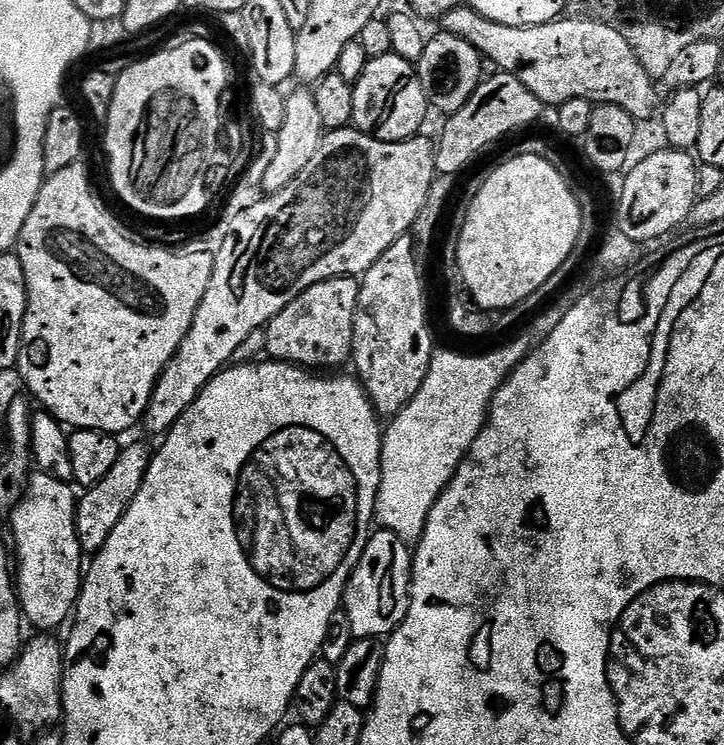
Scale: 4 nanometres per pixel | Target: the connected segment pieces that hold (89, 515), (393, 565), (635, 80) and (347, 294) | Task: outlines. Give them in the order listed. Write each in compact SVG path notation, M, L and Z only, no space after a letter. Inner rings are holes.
M125 443L120 449L114 466L110 466L106 478L102 478L102 482L87 489L83 493L84 496L79 497L76 505L76 534L80 538L80 547L85 553L99 552L100 547L106 542L106 538L110 538L110 534L114 530L114 526L118 526L122 514L126 514L130 502L134 502L134 498L146 478L146 470L150 466L153 455L151 447L148 449L144 444Z
M376 530L369 535L362 558L344 587L342 610L350 618L353 637L362 640L387 638L406 618L412 587L412 558L409 545L404 544L398 534Z
M461 6L442 17L442 28L443 31L454 34L454 38L470 42L470 46L474 46L474 50L478 50L487 63L489 60L490 63L497 64L495 67L499 71L508 72L518 78L518 82L522 82L522 86L526 86L526 90L530 90L530 94L534 94L534 98L538 98L541 105L559 106L571 99L586 99L593 105L613 104L621 107L637 122L643 122L658 105L654 80L649 75L649 69L632 48L625 33L612 24L557 18L542 26L502 26L502 22L492 22L472 8Z
M350 276L323 280L307 288L264 328L267 355L271 359L298 364L309 370L336 368L344 363L347 365L352 358L359 293L360 280Z

